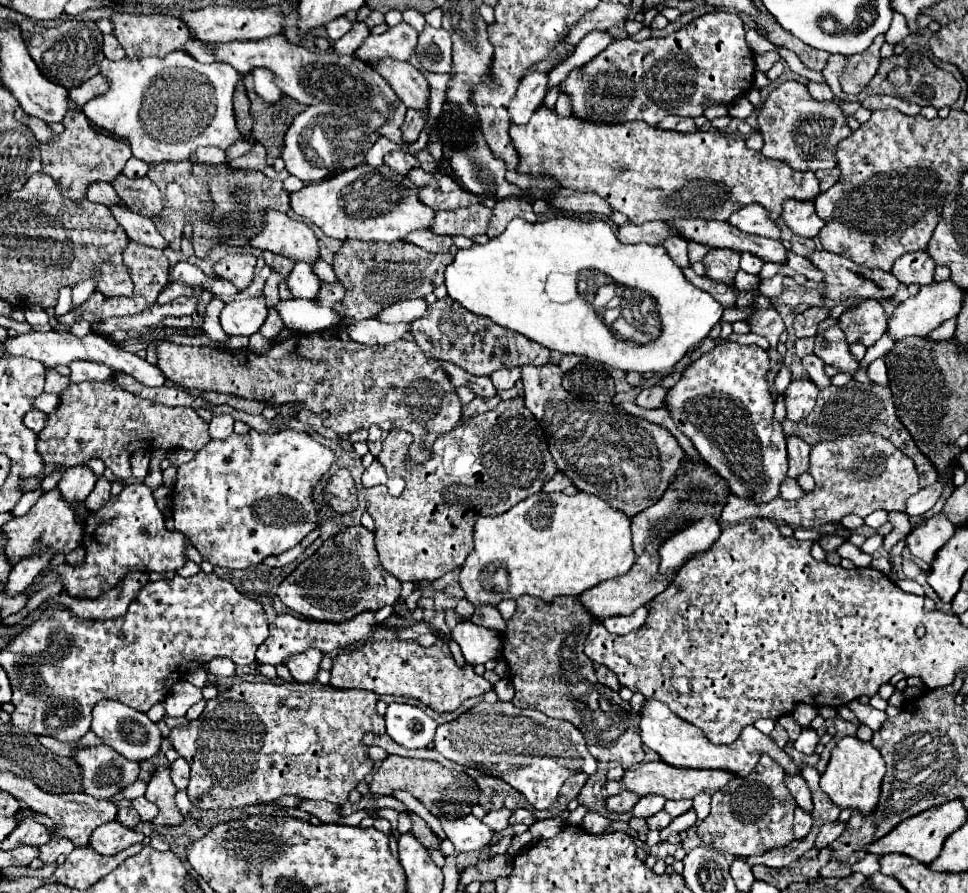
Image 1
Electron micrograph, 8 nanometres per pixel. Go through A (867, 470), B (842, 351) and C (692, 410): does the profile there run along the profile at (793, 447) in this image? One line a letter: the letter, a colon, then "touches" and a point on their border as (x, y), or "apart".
A: touches (809, 458)
B: apart
C: touches (787, 457)

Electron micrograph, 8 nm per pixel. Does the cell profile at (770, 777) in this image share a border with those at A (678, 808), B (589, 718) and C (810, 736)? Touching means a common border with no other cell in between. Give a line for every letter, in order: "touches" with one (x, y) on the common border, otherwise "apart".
A: apart
B: apart
C: apart

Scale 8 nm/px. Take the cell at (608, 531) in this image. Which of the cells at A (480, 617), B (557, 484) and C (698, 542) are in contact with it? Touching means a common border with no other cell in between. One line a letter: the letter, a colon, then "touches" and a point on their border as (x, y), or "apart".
A: touches (486, 606)
B: touches (551, 492)
C: apart

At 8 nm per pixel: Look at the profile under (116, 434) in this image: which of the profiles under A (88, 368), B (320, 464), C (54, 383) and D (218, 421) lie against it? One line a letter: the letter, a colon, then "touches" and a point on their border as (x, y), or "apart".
A: touches (91, 380)
B: touches (204, 445)
C: touches (65, 389)
D: touches (208, 432)

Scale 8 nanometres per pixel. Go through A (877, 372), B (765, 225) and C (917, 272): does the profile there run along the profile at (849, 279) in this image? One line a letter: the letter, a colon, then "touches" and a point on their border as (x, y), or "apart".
A: apart
B: apart
C: touches (894, 277)

